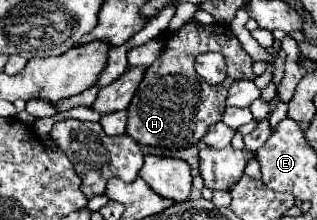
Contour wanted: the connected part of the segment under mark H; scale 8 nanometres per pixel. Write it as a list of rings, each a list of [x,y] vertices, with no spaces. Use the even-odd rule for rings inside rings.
[[[188,21],[176,33],[164,35],[162,55],[146,69],[146,75],[128,107],[126,135],[140,145],[160,149],[186,149],[202,141],[208,127],[222,119],[226,107],[226,95],[236,79],[254,79],[252,59],[242,49],[228,25],[198,27]],[[206,51],[218,51],[228,65],[226,81],[220,85],[204,83],[194,71],[194,57]]]

